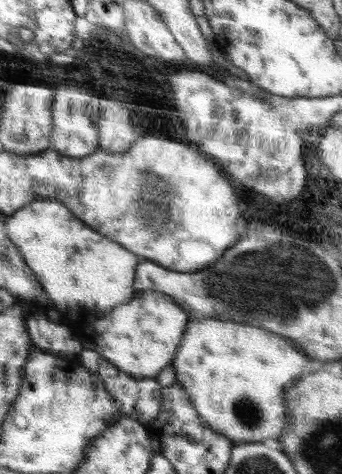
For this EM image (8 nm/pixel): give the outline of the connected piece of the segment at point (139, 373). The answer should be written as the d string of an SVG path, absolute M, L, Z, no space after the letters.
M155 290L136 293L126 306L118 305L114 314L107 313L96 323L94 336L85 336L78 332L82 348L92 349L116 366L119 371L133 377L155 377L174 360L182 334L192 318L182 307L172 302L172 297Z

